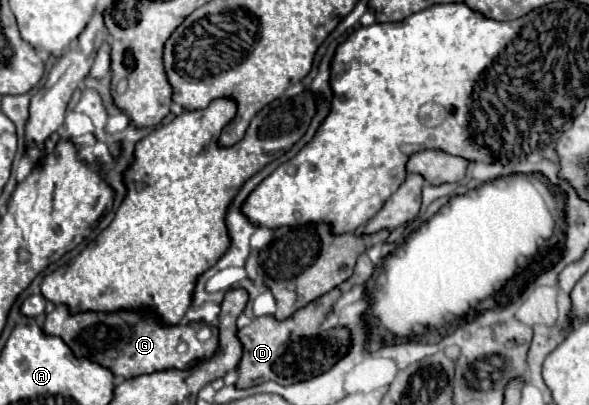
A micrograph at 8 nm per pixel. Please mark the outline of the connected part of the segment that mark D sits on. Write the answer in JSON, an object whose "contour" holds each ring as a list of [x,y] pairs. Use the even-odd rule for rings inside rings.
{"contour":[[[338,288],[320,296],[316,302],[300,308],[286,320],[276,320],[274,316],[260,316],[238,330],[238,340],[242,344],[242,360],[238,364],[236,388],[250,388],[262,380],[274,380],[278,384],[294,384],[300,380],[310,380],[338,362],[348,350],[348,332],[332,328],[320,336],[320,324],[332,310],[334,302],[342,296]]]}

